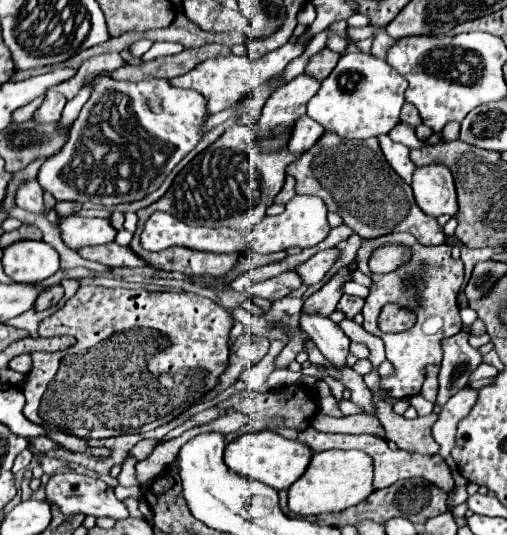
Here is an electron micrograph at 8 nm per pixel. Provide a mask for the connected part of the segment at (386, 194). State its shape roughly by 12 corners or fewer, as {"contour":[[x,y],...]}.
{"contour":[[324,132],[288,166],[366,240],[444,242],[376,138]]}

